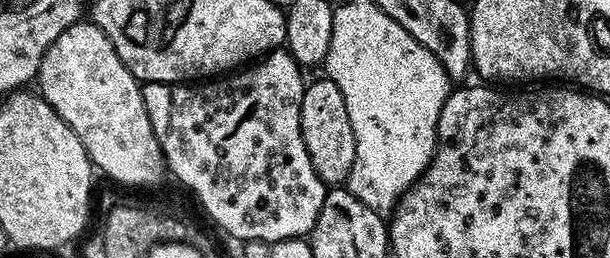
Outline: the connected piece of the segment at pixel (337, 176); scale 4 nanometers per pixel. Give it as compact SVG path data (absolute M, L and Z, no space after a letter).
M311 84L306 87L300 112L300 128L316 175L327 184L343 184L348 181L351 171L355 168L357 140L339 87L334 84L326 85Z

